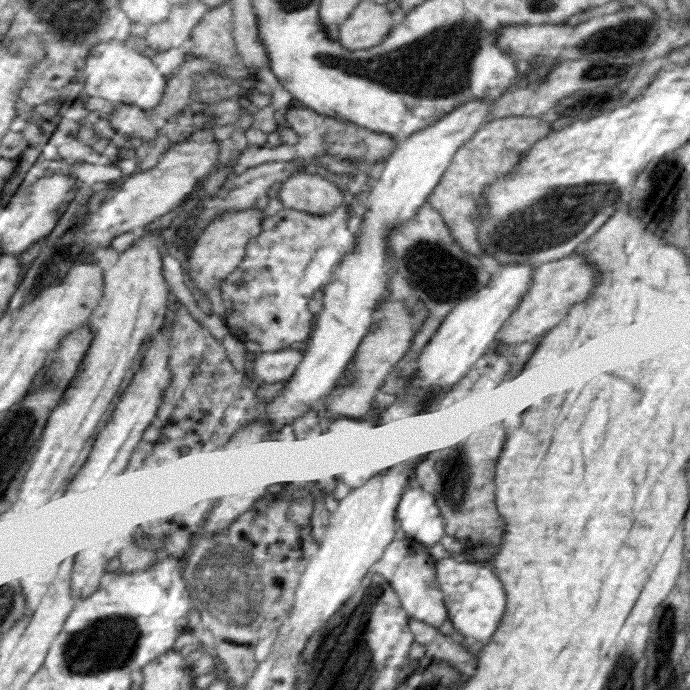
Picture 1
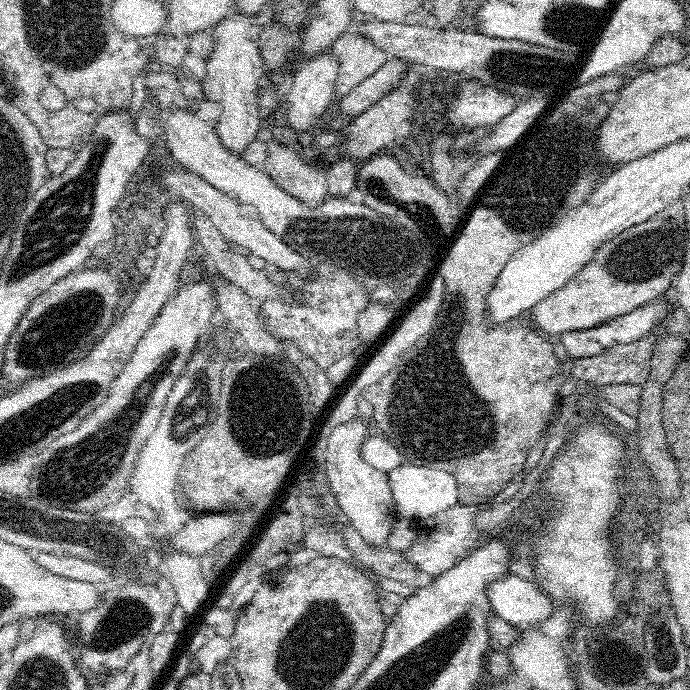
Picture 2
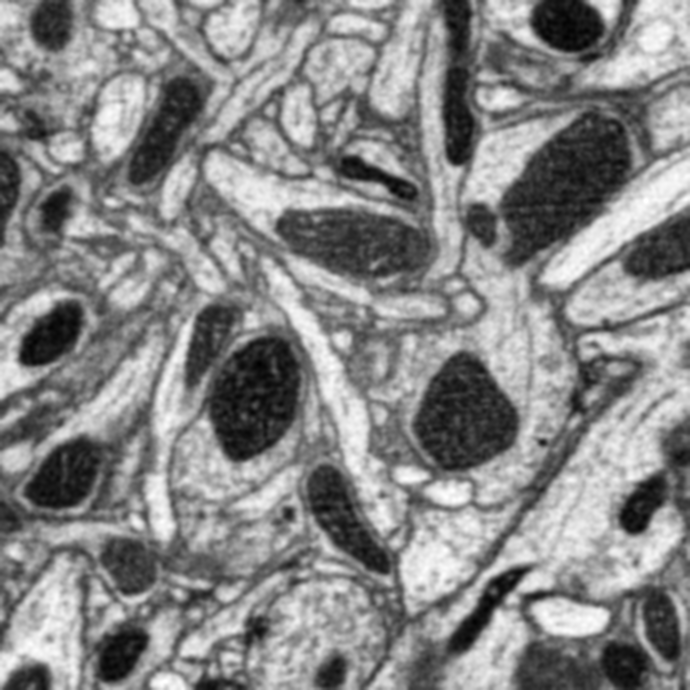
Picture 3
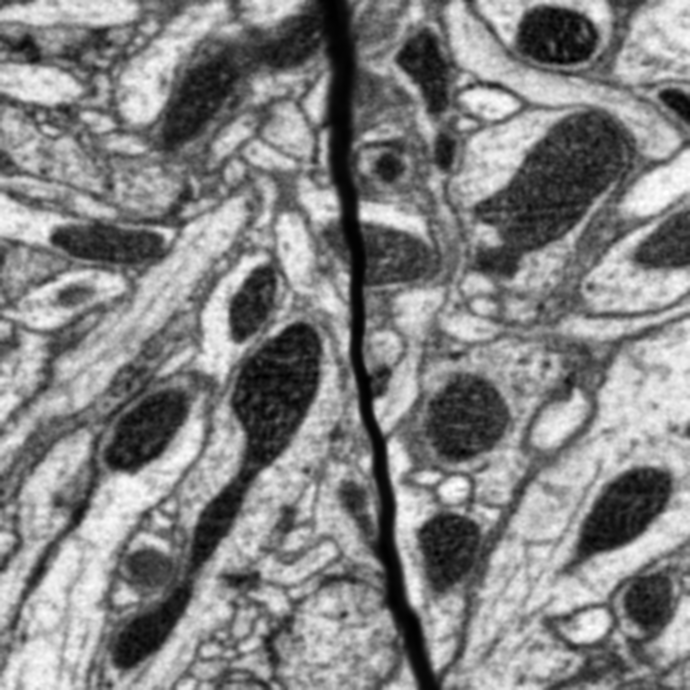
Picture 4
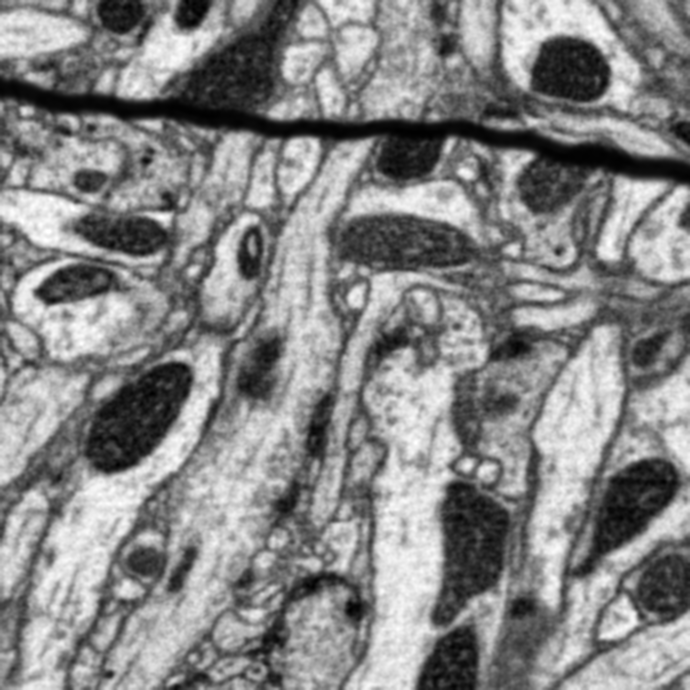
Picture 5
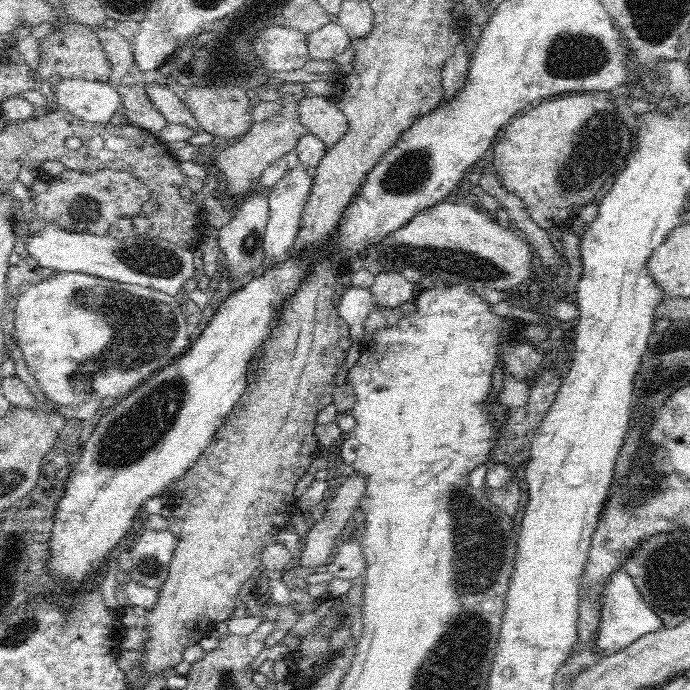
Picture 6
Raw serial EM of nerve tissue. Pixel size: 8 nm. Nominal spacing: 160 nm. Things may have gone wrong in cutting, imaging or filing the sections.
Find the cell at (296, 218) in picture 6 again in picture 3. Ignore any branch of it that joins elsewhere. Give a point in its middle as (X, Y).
(300, 121)

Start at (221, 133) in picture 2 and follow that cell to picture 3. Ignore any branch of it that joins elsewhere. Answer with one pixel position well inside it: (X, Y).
(230, 31)

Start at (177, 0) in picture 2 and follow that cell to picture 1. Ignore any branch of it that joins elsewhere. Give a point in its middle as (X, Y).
(177, 28)

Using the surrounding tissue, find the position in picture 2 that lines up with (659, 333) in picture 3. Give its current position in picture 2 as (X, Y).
(653, 329)

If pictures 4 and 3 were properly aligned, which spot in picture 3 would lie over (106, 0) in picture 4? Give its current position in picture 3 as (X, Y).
(95, 2)

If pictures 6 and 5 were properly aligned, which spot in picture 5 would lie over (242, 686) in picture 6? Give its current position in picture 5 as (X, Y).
(243, 681)

